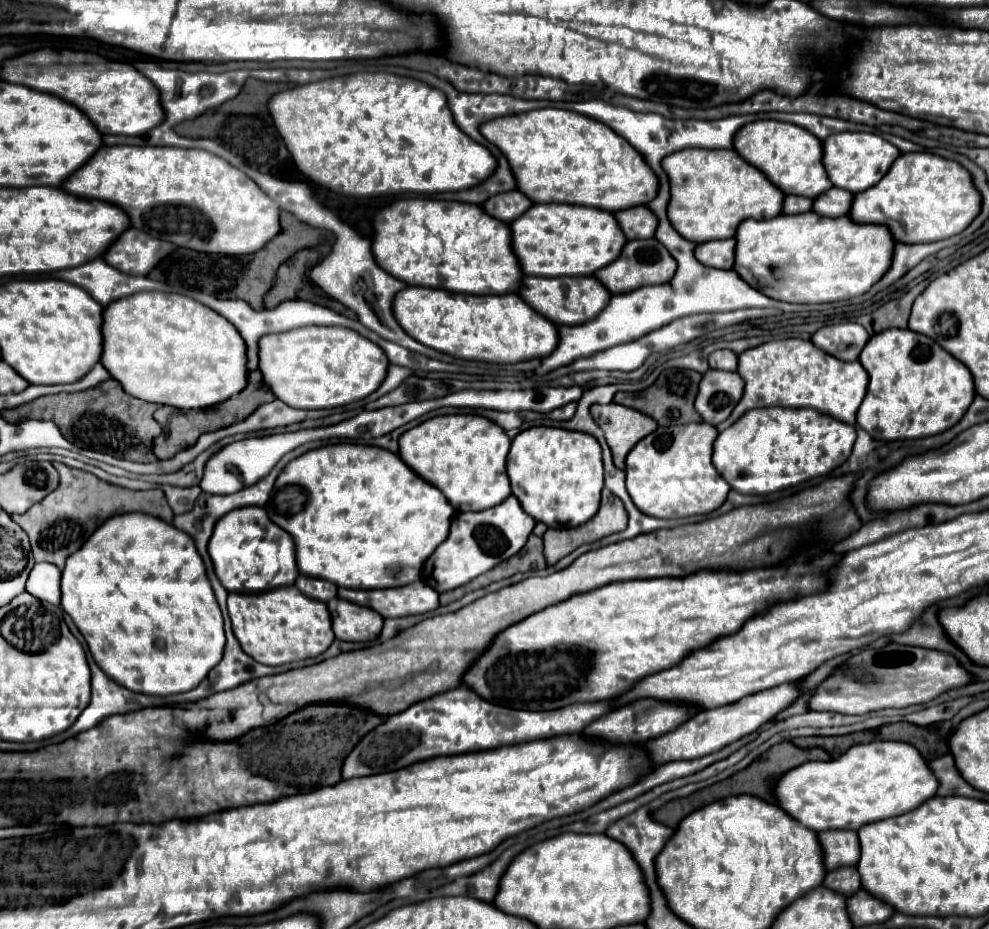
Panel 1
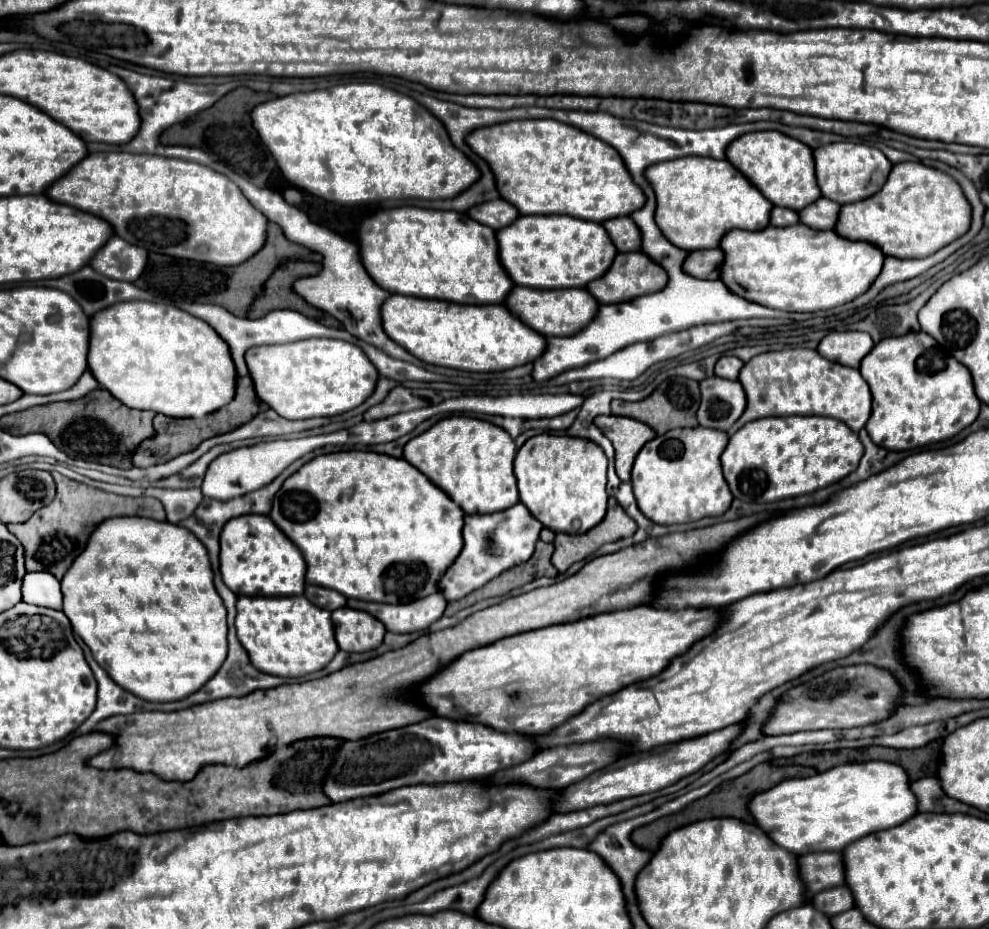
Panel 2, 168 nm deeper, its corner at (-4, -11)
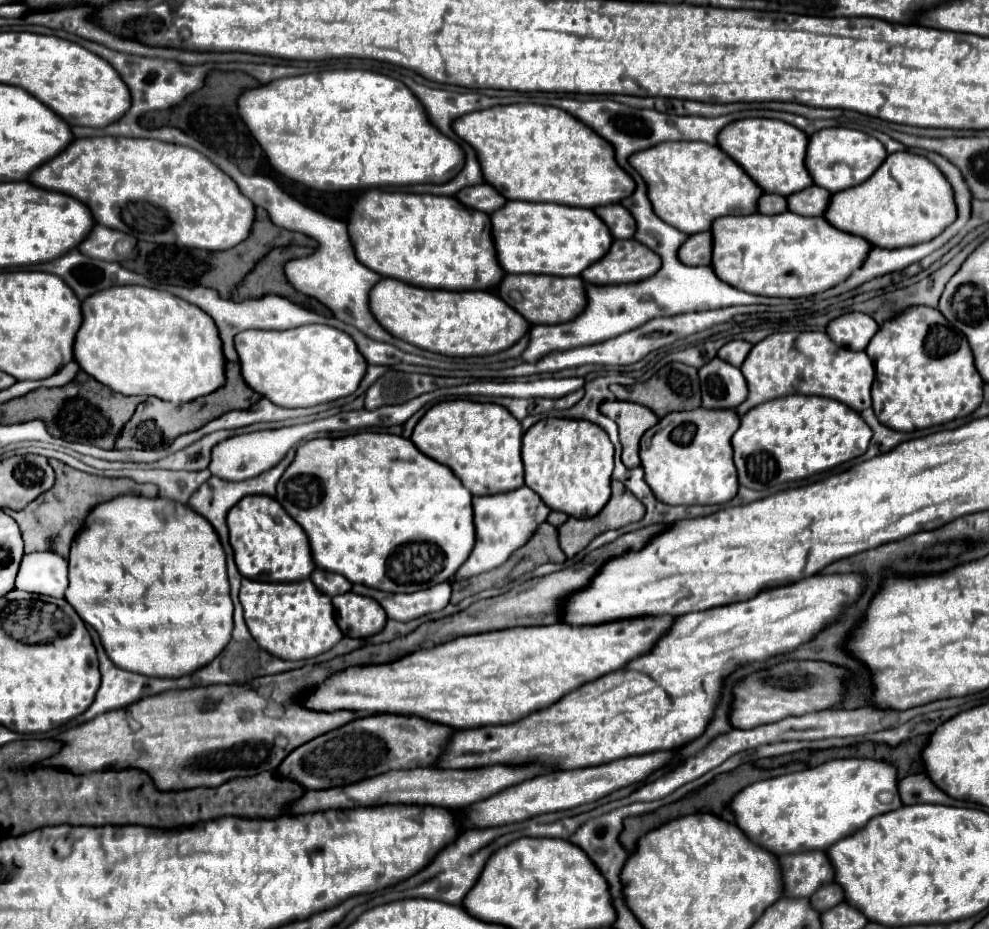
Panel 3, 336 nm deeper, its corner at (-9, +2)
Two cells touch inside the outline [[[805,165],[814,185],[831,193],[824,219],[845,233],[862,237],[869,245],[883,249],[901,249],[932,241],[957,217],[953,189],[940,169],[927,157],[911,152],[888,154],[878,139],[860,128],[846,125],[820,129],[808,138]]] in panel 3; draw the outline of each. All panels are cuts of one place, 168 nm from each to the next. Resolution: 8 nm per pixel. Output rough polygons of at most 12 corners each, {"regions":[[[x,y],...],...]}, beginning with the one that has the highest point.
{"regions":[[[846,125],[808,138],[814,185],[834,194],[869,180],[888,153]],[[888,154],[831,194],[836,229],[883,249],[930,242],[956,217],[927,157]]]}

